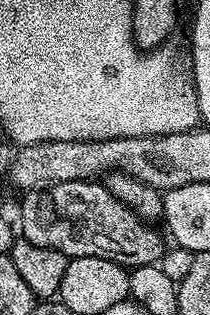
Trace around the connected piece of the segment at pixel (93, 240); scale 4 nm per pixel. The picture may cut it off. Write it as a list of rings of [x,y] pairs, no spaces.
[[[97,180],[47,185],[45,189],[31,189],[23,197],[26,198],[22,201],[21,236],[40,247],[52,247],[68,258],[112,259],[112,263],[132,270],[141,265],[159,264],[168,248],[151,222],[120,203]]]

